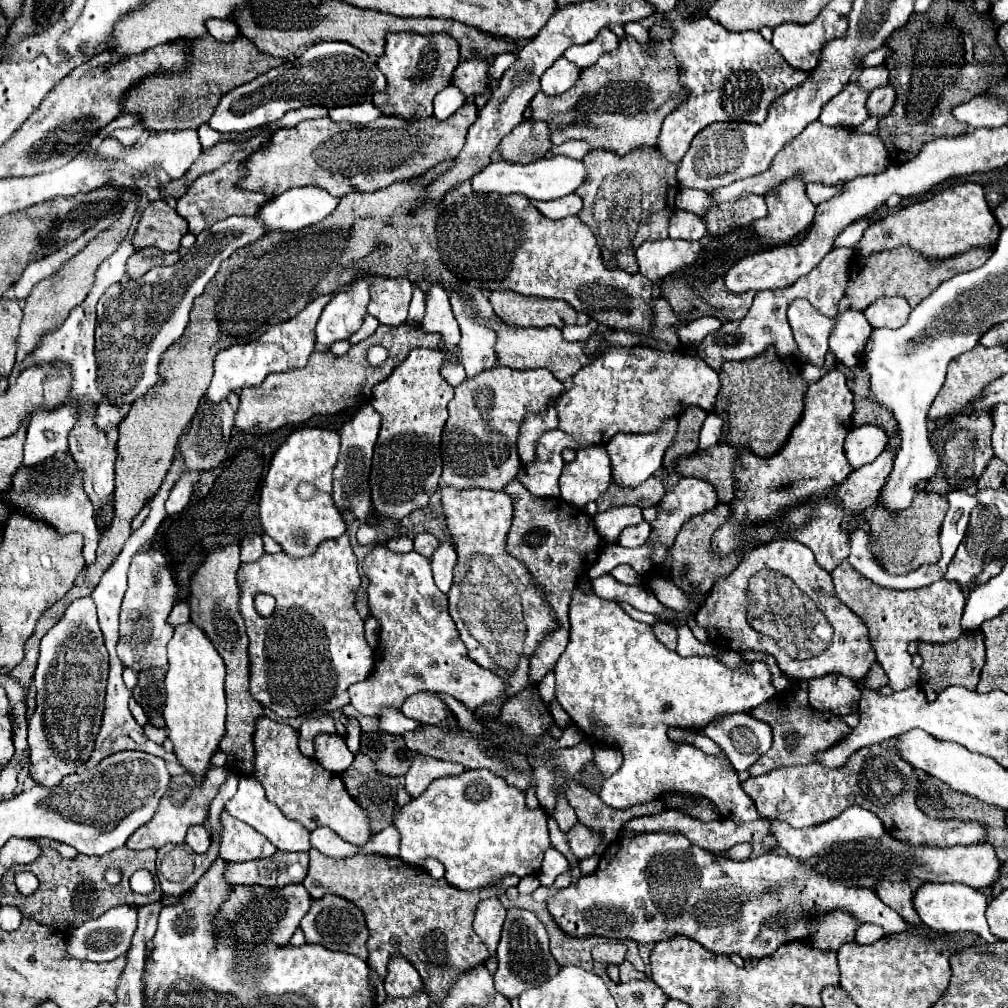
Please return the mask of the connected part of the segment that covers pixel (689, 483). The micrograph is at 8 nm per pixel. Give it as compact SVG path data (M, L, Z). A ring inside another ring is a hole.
M682 477L658 505L660 513L652 523L652 529L660 529L660 533L664 533L664 541L668 541L668 545L674 545L676 533L684 521L702 515L708 509L714 509L718 503L714 489L706 481Z

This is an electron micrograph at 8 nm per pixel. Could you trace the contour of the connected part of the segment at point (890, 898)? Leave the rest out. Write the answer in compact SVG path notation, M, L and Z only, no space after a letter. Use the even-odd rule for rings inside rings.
M880 883L876 889L882 903L894 909L908 925L920 925L920 917L912 909L912 889L908 883Z

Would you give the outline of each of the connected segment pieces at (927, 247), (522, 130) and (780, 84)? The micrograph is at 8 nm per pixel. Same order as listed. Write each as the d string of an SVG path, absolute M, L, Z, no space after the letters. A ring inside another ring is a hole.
M964 183L946 189L944 193L938 193L932 199L924 199L920 203L908 205L896 215L872 223L864 231L860 243L854 249L862 257L868 257L872 253L880 253L886 249L894 249L902 243L908 243L910 247L918 249L920 253L936 261L958 253L966 253L968 249L974 247L994 249L994 243L998 241L998 233L1000 233L1000 225L994 219L990 207L986 205L984 191L976 189L974 183Z
M534 119L518 123L498 145L502 159L512 163L532 163L542 159L550 147L552 143L548 123Z
M676 19L670 21L676 29L672 37L672 49L680 61L680 83L690 89L688 101L670 113L662 125L658 139L658 149L672 163L679 164L692 137L710 123L716 121L738 121L738 123L764 123L768 107L792 87L802 85L808 79L808 73L792 69L780 57L776 47L762 39L760 33L728 33L716 21L702 19Z

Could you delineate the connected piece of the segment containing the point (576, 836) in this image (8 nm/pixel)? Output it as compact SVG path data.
M576 823L576 825L566 833L566 837L568 837L570 849L572 849L572 853L576 855L578 861L582 861L582 859L594 855L594 853L598 851L598 847L600 847L600 837L598 837L590 827L580 825L580 823Z

